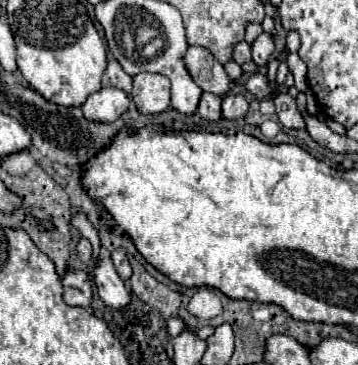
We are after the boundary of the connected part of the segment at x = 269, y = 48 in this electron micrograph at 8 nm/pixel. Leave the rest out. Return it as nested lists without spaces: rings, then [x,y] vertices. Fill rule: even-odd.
[[[261,33],[257,37],[257,41],[251,45],[251,49],[253,49],[253,61],[257,65],[261,65],[261,67],[267,65],[267,59],[273,53],[273,37],[267,35],[267,33]]]

